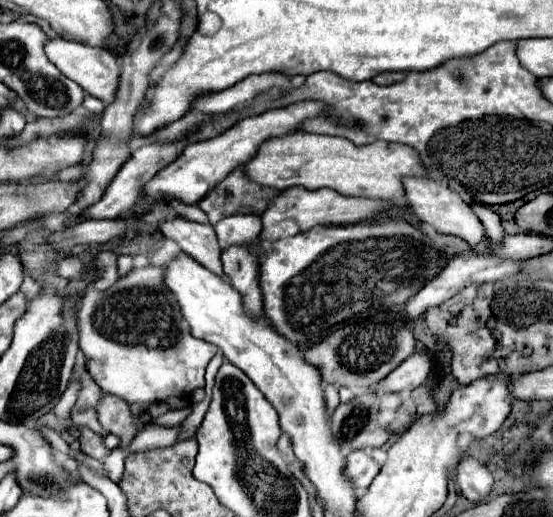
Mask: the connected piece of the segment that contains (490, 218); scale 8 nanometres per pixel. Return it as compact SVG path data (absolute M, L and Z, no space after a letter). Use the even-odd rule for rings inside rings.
M473 203L473 211L475 211L477 217L481 219L481 223L483 223L483 227L485 227L485 233L487 233L493 241L499 241L499 239L505 235L497 213L493 213L491 209L487 209L487 207L479 205L479 203Z

